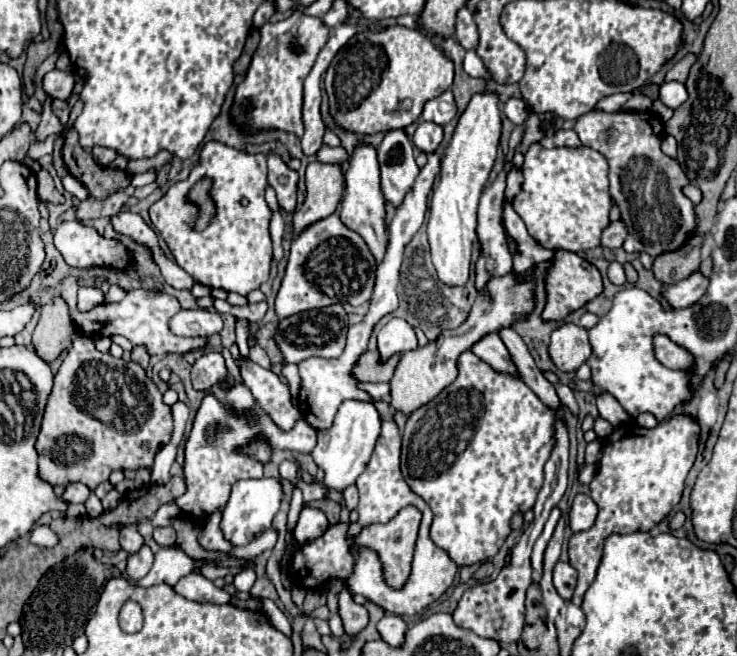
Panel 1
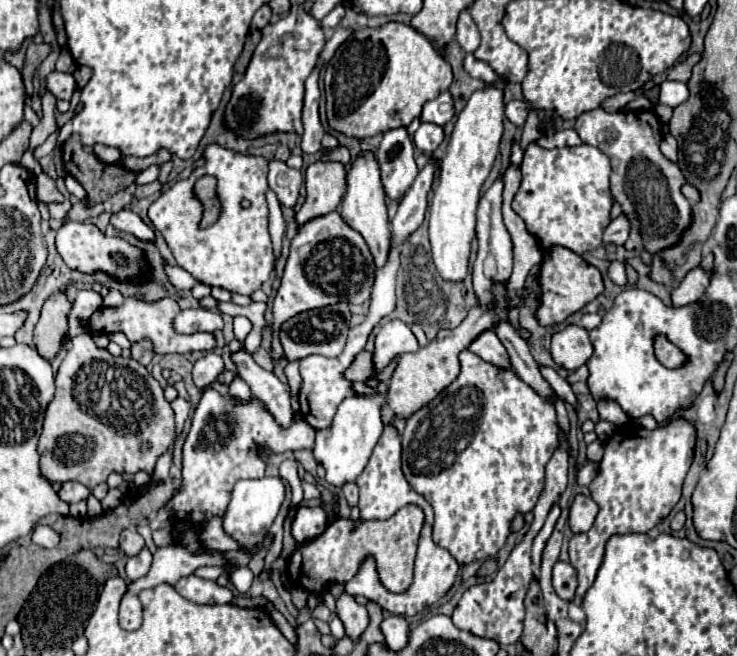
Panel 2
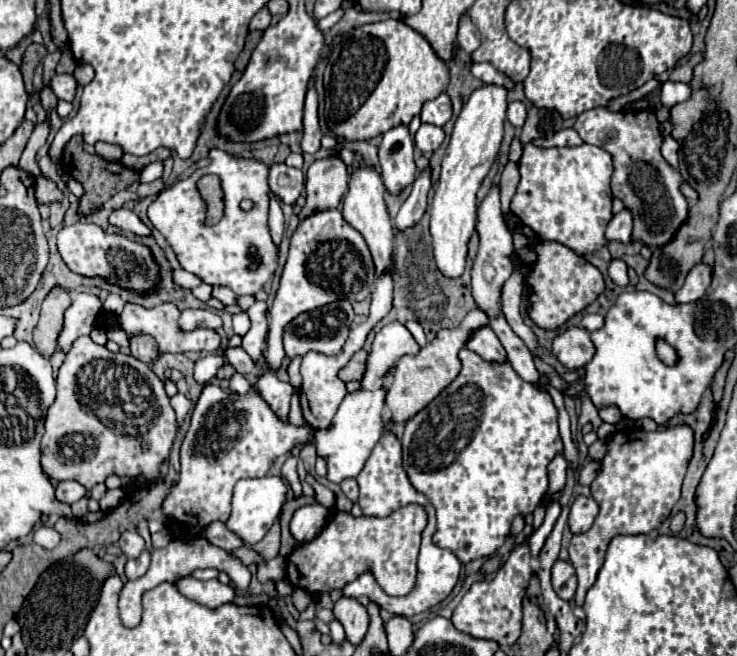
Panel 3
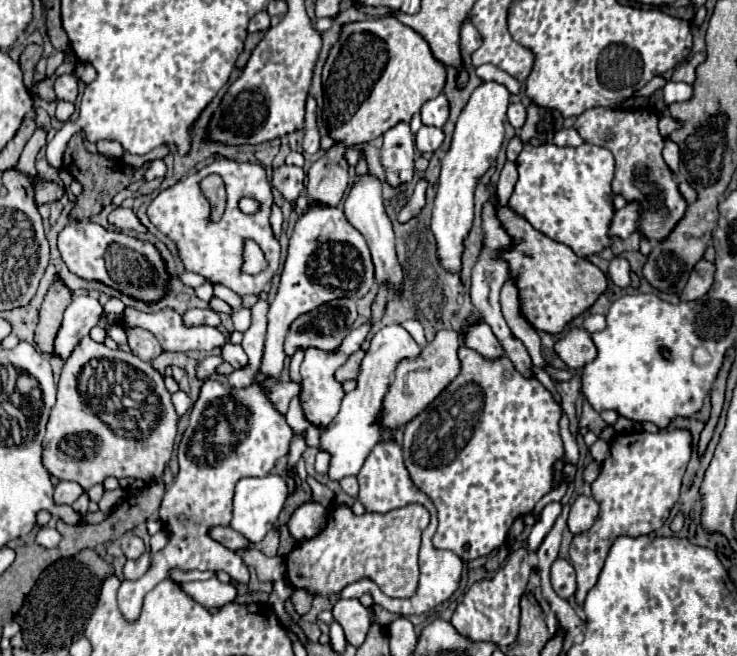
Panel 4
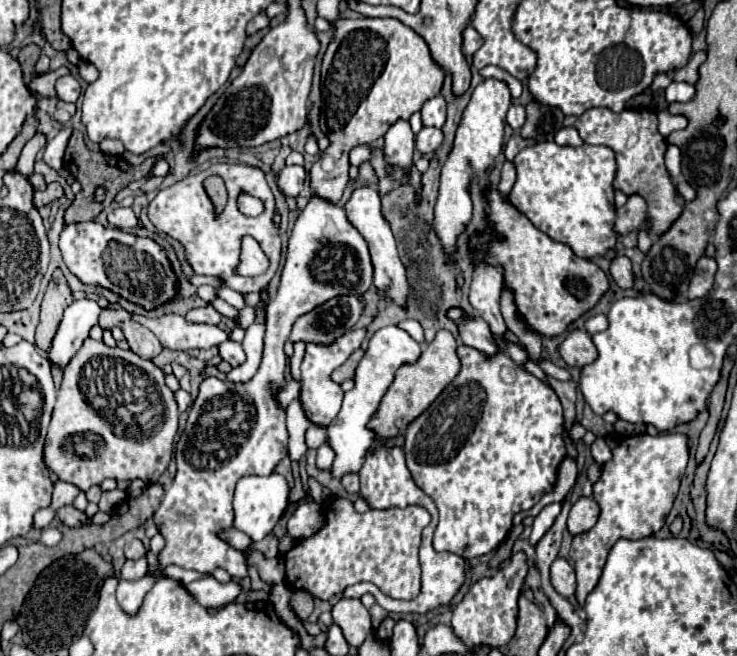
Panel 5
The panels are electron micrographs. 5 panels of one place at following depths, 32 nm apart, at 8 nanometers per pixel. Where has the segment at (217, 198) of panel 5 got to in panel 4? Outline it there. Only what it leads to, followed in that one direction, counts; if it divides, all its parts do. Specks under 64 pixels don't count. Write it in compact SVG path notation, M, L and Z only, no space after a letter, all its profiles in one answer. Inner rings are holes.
M212 176L212 180L202 180L202 192L208 198L210 206L212 206L212 220L220 220L226 208L226 188L224 182L220 180L220 176Z

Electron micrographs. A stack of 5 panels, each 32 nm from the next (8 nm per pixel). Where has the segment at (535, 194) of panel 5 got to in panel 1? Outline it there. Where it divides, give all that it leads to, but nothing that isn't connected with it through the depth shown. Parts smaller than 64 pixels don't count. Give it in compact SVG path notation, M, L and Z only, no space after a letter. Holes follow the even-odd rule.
M532 144L524 154L522 164L522 190L512 200L514 210L524 220L528 234L538 240L548 250L570 250L570 252L586 252L590 248L600 246L600 234L610 224L608 212L612 208L612 198L608 192L608 160L588 146L578 148L552 148L546 150L540 144Z

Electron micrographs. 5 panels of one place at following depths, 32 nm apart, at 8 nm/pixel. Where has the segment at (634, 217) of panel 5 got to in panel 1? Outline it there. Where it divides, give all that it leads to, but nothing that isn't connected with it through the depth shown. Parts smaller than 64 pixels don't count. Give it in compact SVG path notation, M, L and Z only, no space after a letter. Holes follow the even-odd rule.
M622 220L610 222L610 226L602 232L602 246L604 248L620 248L624 242L624 236L628 236L626 224Z

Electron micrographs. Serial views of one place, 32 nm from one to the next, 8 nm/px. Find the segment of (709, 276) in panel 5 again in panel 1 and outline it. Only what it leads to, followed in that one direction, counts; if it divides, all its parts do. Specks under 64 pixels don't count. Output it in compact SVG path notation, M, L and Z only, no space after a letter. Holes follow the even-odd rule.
M696 270L692 272L692 276L684 278L680 284L670 286L666 290L666 298L672 304L672 308L686 308L698 302L706 292L706 288L708 288L708 278L700 270Z

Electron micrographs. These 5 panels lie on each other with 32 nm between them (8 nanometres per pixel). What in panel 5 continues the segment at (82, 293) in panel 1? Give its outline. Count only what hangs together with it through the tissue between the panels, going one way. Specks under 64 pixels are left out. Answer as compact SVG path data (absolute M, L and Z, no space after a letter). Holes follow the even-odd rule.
M74 300L66 310L64 318L58 326L58 332L52 340L52 348L48 350L48 362L60 370L68 366L68 360L82 348L84 340L88 338L90 328L98 322L100 306L96 300Z

